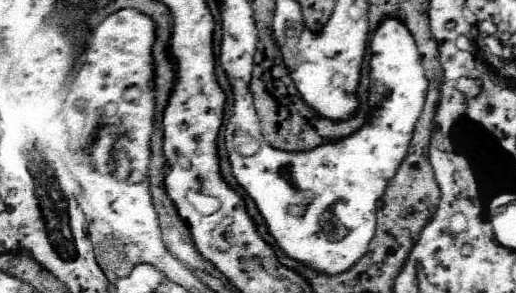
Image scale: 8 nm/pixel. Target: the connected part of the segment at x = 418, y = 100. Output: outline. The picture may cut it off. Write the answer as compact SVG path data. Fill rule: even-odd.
M384 17L370 37L370 51L372 59L368 87L368 123L358 131L332 143L322 143L310 151L280 151L268 143L262 143L258 153L252 157L244 157L234 149L230 151L232 173L240 187L244 187L244 191L254 199L276 243L288 257L298 259L308 267L328 275L350 269L350 265L354 265L366 253L376 229L376 203L380 201L390 179L408 155L414 125L422 113L428 91L428 79L422 69L418 47L404 21L400 21L398 17ZM324 215L332 215L336 223L346 227L346 235L334 235L334 225L324 225Z

